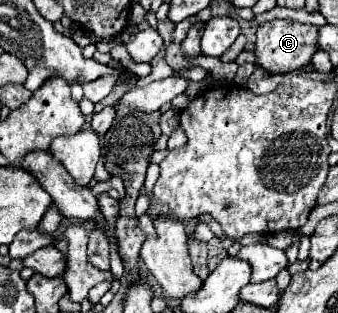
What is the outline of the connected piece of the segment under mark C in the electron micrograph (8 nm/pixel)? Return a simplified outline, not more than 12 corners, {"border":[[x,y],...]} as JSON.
{"border":[[286,19],[256,31],[258,63],[270,73],[302,69],[318,51],[314,25]]}

